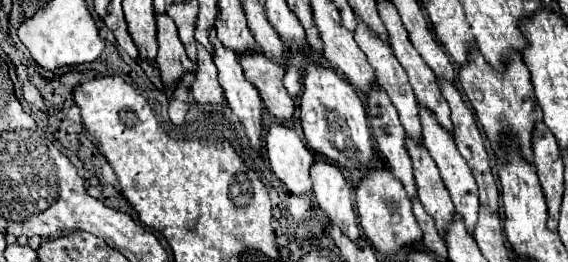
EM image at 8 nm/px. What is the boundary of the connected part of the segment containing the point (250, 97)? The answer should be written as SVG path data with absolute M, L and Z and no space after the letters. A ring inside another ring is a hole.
M216 29L210 31L210 41L214 47L212 59L218 67L218 79L220 79L220 85L224 89L224 95L228 99L228 105L244 123L246 137L248 137L250 145L256 151L260 151L262 109L264 107L262 107L262 99L258 95L258 89L250 81L246 81L236 53L220 43Z

